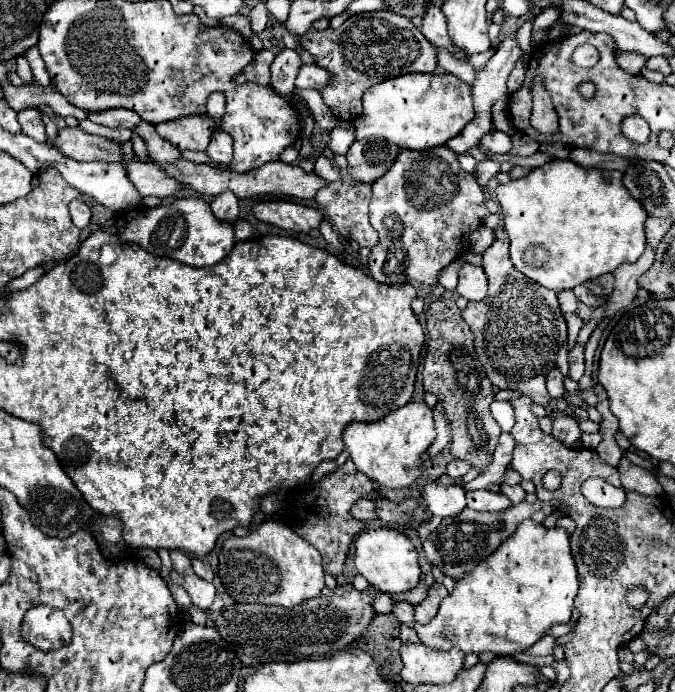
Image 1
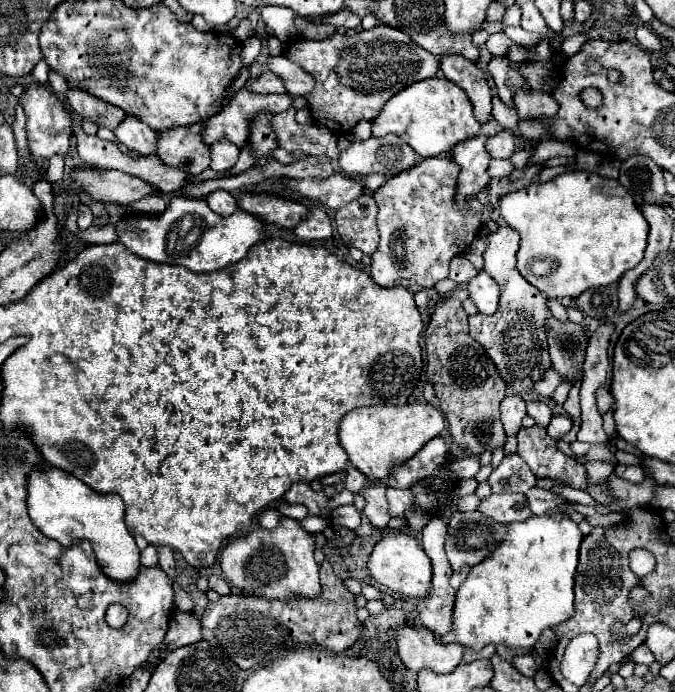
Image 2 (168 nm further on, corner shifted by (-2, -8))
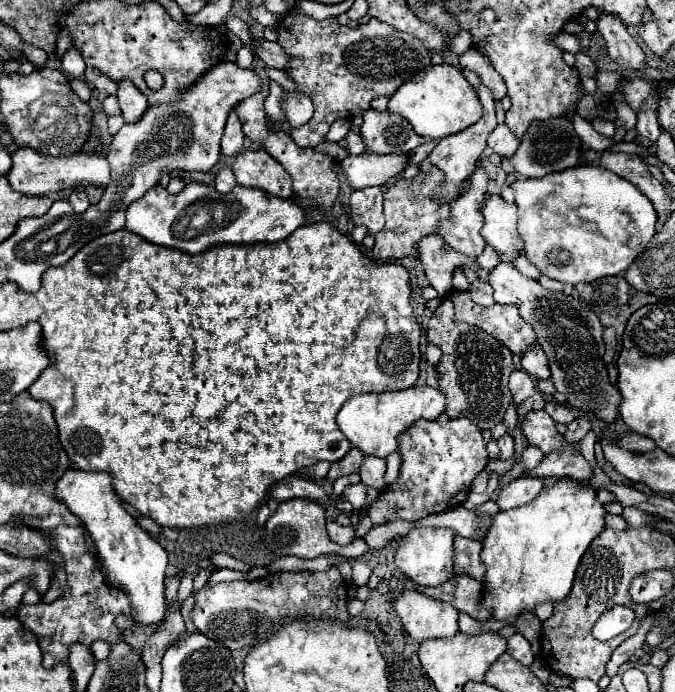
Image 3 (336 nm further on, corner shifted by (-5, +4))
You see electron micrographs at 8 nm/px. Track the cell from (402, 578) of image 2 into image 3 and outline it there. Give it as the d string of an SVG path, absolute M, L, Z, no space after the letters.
M414 528L406 536L398 540L398 548L394 554L394 564L404 572L414 584L422 586L438 586L454 574L452 568L452 540L454 532L450 528Z

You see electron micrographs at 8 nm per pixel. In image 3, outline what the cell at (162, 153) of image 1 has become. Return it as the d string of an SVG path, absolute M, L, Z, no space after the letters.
M130 82L118 84L118 94L116 96L118 96L120 110L122 110L122 118L128 124L138 122L144 116L144 112L148 110L146 96L142 96L142 92L138 92Z

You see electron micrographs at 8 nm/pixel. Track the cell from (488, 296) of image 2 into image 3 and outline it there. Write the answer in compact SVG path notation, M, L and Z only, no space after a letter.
M500 262L494 270L490 270L488 282L494 288L494 300L498 304L516 304L520 312L526 312L526 322L532 324L538 336L538 344L548 356L552 370L550 378L556 390L566 394L568 404L582 412L596 414L602 422L614 422L618 418L620 392L608 382L608 372L602 364L604 326L600 324L592 308L574 296L566 298L566 294L562 292L542 288L536 280L522 276L514 268L514 264Z

